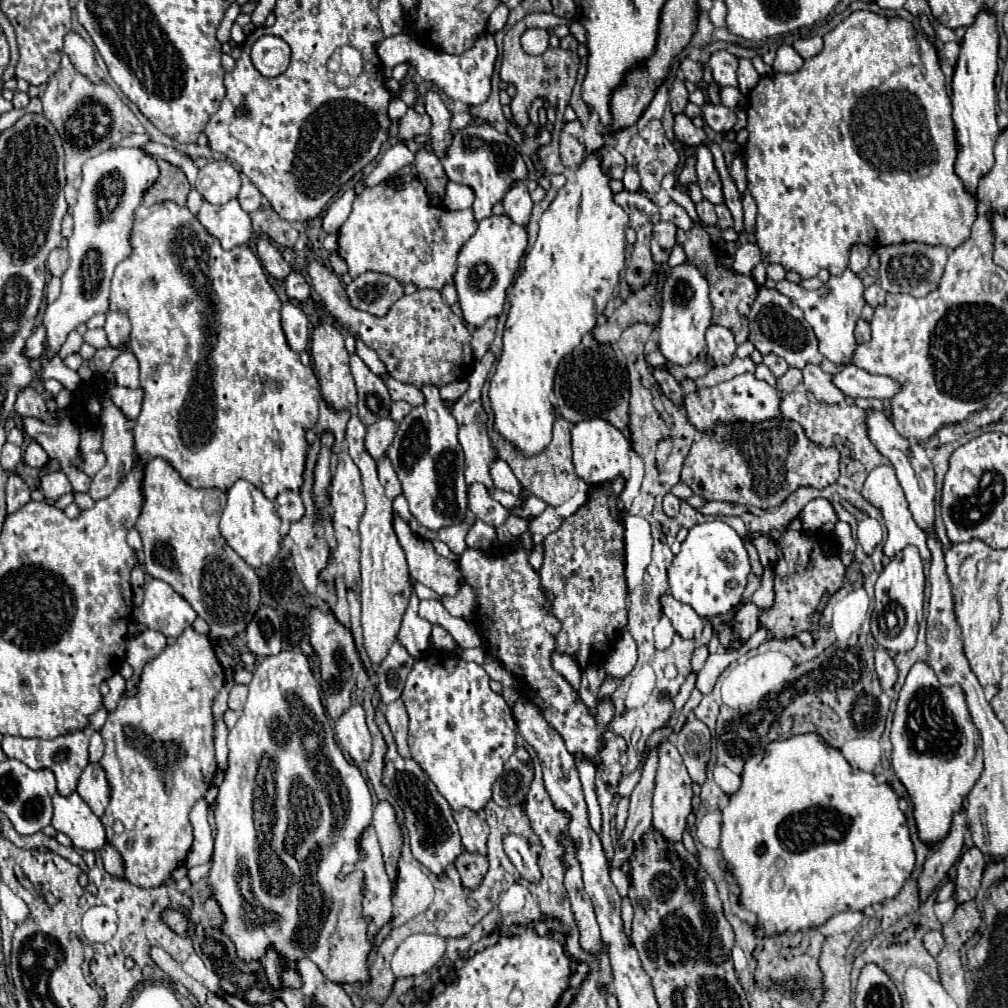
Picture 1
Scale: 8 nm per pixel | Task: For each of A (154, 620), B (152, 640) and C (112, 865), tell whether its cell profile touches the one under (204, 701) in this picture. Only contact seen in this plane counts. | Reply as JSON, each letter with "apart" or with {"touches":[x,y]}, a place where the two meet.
{"A":{"touches":[180,634]},"B":{"touches":[143,667]},"C":{"touches":[120,855]}}

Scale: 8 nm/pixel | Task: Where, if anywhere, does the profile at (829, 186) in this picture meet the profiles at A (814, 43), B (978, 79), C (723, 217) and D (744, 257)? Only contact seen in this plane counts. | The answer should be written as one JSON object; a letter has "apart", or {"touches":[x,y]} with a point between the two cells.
{"A":{"touches":[820,52]},"B":{"touches":[955,144]},"C":"apart","D":{"touches":[759,250]}}

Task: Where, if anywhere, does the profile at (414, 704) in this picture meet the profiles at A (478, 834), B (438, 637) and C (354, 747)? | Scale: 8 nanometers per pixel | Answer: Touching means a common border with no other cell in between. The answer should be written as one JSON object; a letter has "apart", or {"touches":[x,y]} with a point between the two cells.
{"A":{"touches":[468,808]},"B":{"touches":[446,651]},"C":"apart"}

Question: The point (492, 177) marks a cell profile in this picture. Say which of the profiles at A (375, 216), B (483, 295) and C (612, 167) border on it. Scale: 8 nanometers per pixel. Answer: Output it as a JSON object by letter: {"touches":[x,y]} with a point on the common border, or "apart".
{"A":{"touches":[473,215]},"B":{"touches":[485,218]},"C":"apart"}

